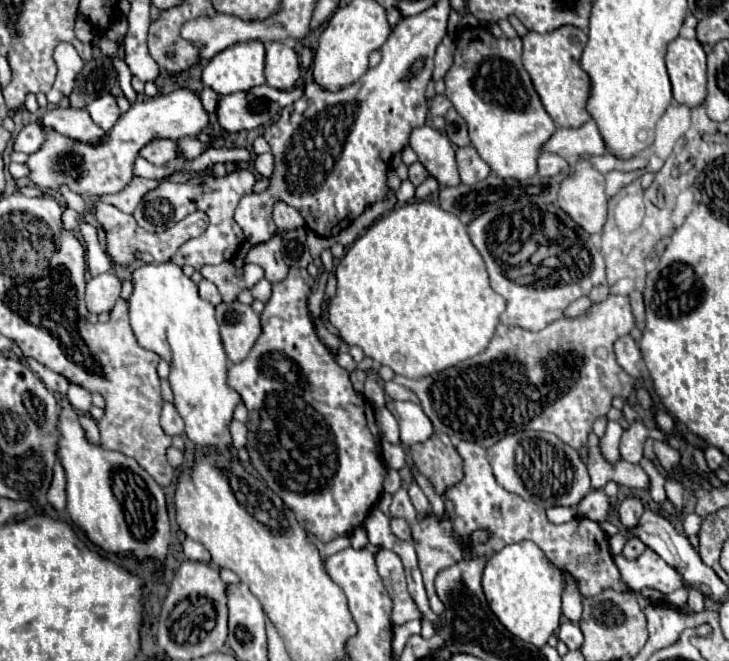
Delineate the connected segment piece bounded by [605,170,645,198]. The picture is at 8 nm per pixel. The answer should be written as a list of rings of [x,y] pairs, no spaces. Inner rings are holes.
[[[635,170],[635,172],[607,172],[605,174],[605,194],[611,198],[615,196],[621,188],[625,188],[633,178],[639,178],[645,170]]]

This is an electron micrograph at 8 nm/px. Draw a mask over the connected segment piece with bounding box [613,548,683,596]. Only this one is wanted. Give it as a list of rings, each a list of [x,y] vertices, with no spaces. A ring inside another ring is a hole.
[[[647,548],[635,560],[627,560],[621,556],[615,556],[613,560],[617,568],[621,570],[623,582],[627,584],[629,590],[641,592],[645,588],[653,588],[667,596],[673,590],[683,586],[681,576],[663,558],[659,558],[651,548]]]

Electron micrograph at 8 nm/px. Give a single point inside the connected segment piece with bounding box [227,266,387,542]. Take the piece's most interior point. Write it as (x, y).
(314, 441)

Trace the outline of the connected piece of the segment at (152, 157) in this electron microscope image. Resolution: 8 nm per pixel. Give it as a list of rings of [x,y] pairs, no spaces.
[[[153,140],[139,152],[139,156],[151,164],[165,164],[179,156],[179,146],[175,140]]]

